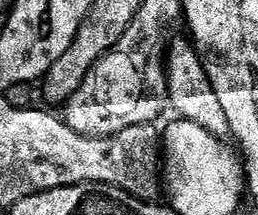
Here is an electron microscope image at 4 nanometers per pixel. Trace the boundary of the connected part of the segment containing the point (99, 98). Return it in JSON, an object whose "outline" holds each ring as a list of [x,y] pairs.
{"outline":[[[110,51],[91,67],[85,82],[67,100],[61,116],[77,134],[101,138],[129,126],[158,121],[167,99],[167,76],[159,76],[159,72],[115,72],[115,55]]]}

